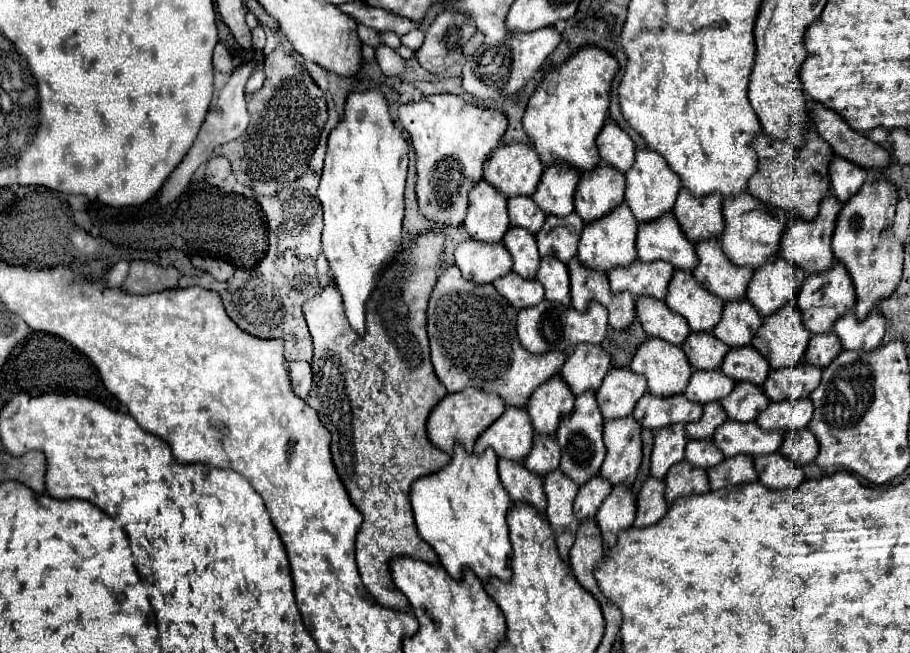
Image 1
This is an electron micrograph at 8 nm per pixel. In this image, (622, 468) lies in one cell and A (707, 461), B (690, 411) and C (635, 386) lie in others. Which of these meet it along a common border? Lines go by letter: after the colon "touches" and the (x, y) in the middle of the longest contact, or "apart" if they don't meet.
A: apart
B: touches (636, 422)
C: touches (617, 418)

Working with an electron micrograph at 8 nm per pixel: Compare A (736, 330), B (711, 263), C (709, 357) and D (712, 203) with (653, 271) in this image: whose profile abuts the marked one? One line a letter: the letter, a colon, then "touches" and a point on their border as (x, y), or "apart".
A: apart
B: apart
C: apart
D: apart

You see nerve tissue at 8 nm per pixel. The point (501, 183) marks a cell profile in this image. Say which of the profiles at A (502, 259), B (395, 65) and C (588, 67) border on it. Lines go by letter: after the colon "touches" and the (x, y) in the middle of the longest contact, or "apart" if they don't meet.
A: apart
B: apart
C: touches (538, 155)

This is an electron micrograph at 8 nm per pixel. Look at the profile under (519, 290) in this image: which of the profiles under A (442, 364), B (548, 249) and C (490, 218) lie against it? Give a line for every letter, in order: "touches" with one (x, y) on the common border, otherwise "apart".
A: touches (504, 298)
B: apart
C: apart

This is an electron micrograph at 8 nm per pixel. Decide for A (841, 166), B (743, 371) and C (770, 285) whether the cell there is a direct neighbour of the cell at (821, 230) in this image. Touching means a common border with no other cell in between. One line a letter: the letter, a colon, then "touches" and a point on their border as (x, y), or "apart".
A: touches (836, 197)
B: apart
C: touches (793, 264)

